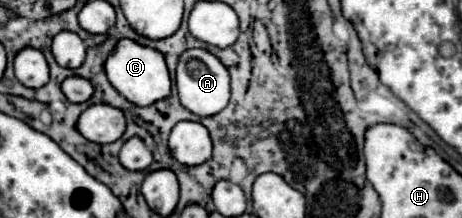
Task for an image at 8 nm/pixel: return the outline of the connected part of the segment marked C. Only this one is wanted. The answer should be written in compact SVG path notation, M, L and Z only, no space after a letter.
M127 37L117 41L115 49L111 51L111 55L105 61L105 71L107 71L111 85L135 105L151 105L151 103L167 97L167 93L171 91L171 79L169 79L169 71L167 71L163 53L157 49L151 49L147 45L139 45L137 41L127 39Z

